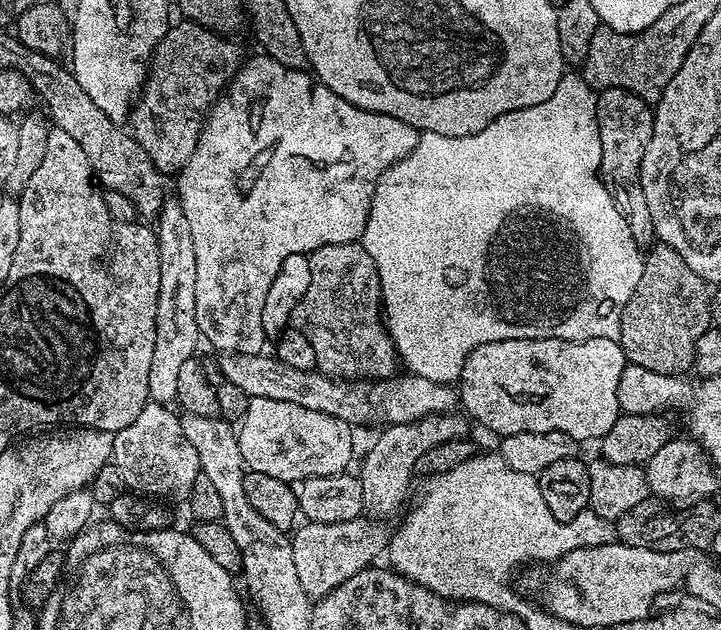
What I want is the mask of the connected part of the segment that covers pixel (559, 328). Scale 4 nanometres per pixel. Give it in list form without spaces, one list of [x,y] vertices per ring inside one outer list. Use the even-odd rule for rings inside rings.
[[[566,74],[558,82],[558,90],[554,90],[546,102],[502,114],[502,118],[490,122],[490,126],[478,130],[478,134],[447,136],[420,132],[407,154],[382,174],[372,196],[362,243],[366,254],[370,254],[378,266],[382,315],[388,333],[392,335],[392,345],[397,353],[402,354],[403,367],[405,364],[408,367],[405,369],[410,370],[411,375],[451,385],[459,381],[460,371],[468,355],[486,342],[537,340],[557,334],[564,340],[620,339],[622,310],[624,304],[630,302],[638,286],[638,278],[642,278],[644,264],[641,247],[634,242],[630,226],[626,226],[626,218],[618,214],[618,206],[614,206],[606,186],[600,180],[602,142],[598,134],[596,97],[597,93],[583,75]]]

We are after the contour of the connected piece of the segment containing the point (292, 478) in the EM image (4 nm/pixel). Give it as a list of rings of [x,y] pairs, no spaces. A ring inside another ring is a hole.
[[[251,397],[248,409],[238,424],[240,449],[245,465],[253,472],[270,474],[270,478],[278,478],[289,482],[299,482],[311,476],[329,476],[345,471],[352,460],[353,429],[345,420],[334,418],[318,410],[308,410],[306,406],[298,406],[298,402],[280,402],[278,398]]]

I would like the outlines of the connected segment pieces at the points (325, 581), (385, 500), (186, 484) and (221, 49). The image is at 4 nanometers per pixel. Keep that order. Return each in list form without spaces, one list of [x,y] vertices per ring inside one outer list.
[[[360,517],[338,523],[314,523],[307,521],[299,525],[292,536],[294,566],[298,580],[309,599],[317,600],[332,592],[348,577],[360,572],[364,566],[358,556],[358,542],[369,533],[368,523],[360,524]]]
[[[464,414],[456,415],[423,416],[422,419],[409,424],[388,424],[385,432],[369,446],[368,453],[358,469],[364,504],[380,509],[381,513],[392,510],[397,500],[397,489],[407,483],[413,483],[416,462],[426,450],[469,435],[469,417]]]
[[[150,402],[122,430],[114,433],[112,438],[112,459],[121,471],[123,487],[133,493],[149,498],[187,501],[194,478],[199,474],[198,450],[190,446],[186,434],[180,425],[180,416],[172,413],[171,407]]]
[[[173,23],[157,42],[152,52],[152,65],[148,68],[148,100],[141,104],[139,101],[130,112],[132,135],[147,150],[162,174],[179,173],[198,142],[202,117],[214,103],[212,91],[216,88],[216,80],[212,72],[221,68],[231,73],[242,60],[239,46],[231,44],[228,41],[231,39],[221,33],[211,32],[200,24],[179,23]]]

